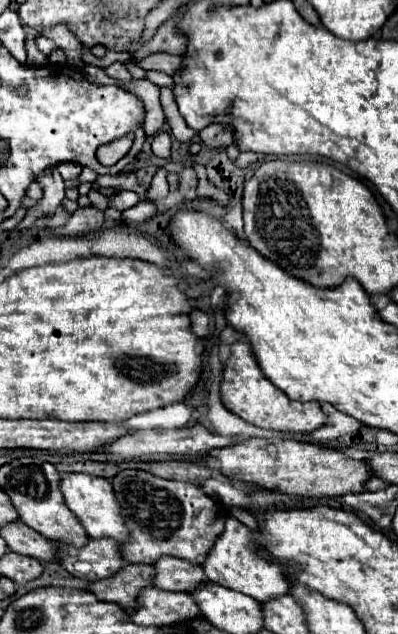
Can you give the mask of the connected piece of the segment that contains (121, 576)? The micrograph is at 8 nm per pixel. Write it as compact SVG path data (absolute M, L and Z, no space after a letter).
M127 563L115 575L91 581L89 591L99 601L111 601L125 607L125 611L131 611L135 609L135 595L139 593L139 589L151 585L151 573L151 565Z

